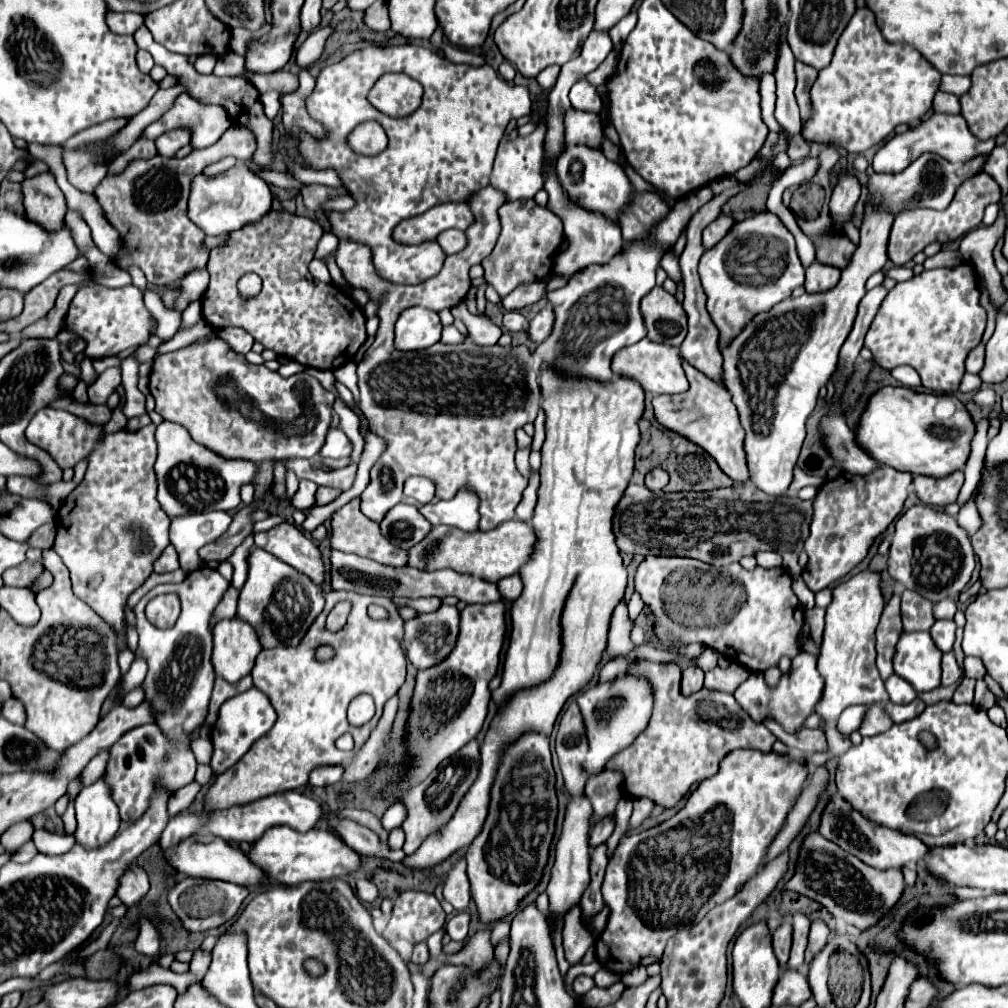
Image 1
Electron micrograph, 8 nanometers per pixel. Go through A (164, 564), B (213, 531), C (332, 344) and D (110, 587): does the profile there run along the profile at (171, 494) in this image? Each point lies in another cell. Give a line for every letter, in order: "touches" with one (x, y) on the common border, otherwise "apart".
A: apart
B: touches (202, 512)
C: apart
D: touches (155, 476)

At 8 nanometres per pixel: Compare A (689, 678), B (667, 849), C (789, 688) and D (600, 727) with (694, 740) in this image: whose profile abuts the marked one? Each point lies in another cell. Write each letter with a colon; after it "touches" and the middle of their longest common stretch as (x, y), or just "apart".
A: touches (680, 687)
B: touches (727, 754)
C: touches (744, 710)
D: touches (648, 719)

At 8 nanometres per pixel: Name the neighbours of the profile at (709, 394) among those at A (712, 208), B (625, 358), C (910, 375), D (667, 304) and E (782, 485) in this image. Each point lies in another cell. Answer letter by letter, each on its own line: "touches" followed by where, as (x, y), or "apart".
A: touches (701, 371)
B: touches (681, 392)
C: apart
D: apart
E: touches (742, 426)

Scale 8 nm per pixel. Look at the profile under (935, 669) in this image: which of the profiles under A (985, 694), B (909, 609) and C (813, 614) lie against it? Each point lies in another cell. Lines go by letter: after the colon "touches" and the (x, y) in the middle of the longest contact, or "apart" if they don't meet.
A: apart
B: touches (915, 632)
C: apart

